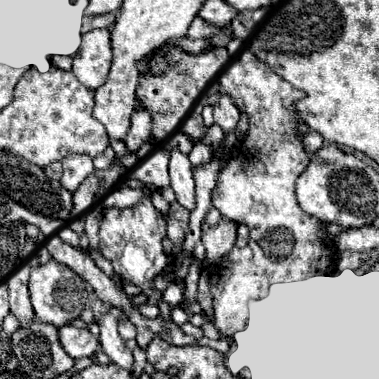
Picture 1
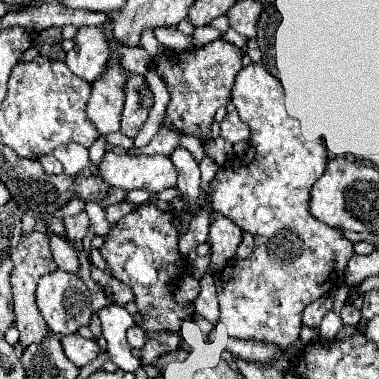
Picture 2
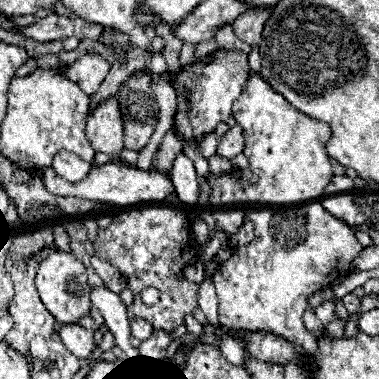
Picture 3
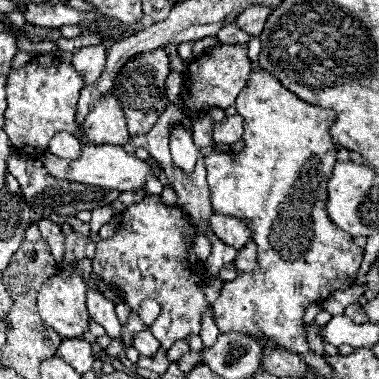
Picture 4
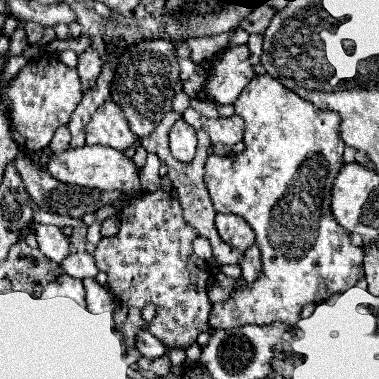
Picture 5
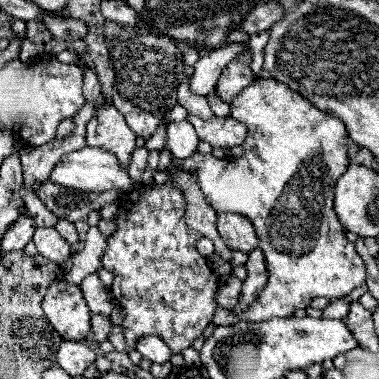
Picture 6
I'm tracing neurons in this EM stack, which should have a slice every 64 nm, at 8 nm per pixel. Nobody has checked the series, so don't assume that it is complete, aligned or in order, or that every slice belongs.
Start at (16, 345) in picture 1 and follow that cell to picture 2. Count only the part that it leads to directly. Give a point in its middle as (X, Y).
(48, 368)

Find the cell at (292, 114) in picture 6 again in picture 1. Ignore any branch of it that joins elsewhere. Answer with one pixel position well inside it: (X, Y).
(256, 289)

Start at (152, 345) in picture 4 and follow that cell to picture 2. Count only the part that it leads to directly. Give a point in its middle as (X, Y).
(136, 337)

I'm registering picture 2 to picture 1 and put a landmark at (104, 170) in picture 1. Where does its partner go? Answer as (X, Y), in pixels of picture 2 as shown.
(96, 161)

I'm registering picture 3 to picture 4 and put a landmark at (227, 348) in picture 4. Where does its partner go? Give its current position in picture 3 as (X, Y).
(227, 338)

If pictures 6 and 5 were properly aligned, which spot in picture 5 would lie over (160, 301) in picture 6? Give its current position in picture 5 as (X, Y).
(160, 301)

